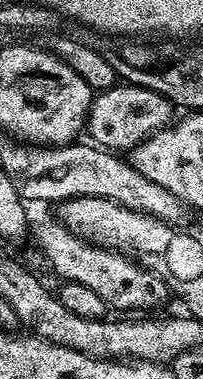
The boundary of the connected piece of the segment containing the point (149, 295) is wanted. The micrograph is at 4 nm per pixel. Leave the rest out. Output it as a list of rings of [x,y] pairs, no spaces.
[[[61,221],[42,223],[33,228],[32,235],[46,258],[46,263],[59,275],[59,280],[88,285],[103,301],[107,308],[114,307],[118,313],[150,313],[153,307],[158,307],[166,298],[171,298],[172,292],[155,272],[142,267],[137,259],[123,254],[110,247],[100,247],[82,238]]]

